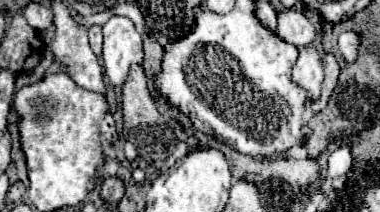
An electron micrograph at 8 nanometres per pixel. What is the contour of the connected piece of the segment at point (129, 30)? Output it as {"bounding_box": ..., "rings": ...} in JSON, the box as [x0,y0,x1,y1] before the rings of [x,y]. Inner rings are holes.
{"bounding_box":[104,16,142,86],"rings":[[[112,16],[104,24],[104,70],[112,86],[124,86],[130,66],[142,64],[142,38],[132,20],[126,16]]]}

